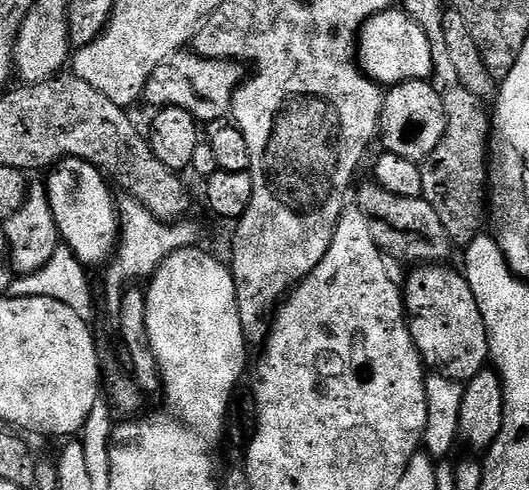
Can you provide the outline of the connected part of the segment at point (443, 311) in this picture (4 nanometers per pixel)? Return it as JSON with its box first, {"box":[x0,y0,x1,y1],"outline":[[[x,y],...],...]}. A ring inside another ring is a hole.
{"box":[403,263,490,383],"outline":[[[438,263],[436,265],[423,265],[414,268],[413,274],[409,277],[409,282],[403,285],[403,300],[405,302],[405,307],[408,316],[411,318],[409,321],[409,333],[413,337],[413,342],[417,348],[417,354],[421,357],[422,362],[426,370],[432,371],[434,374],[439,376],[445,376],[449,380],[458,381],[462,383],[467,383],[480,369],[486,368],[487,362],[490,360],[489,355],[489,333],[485,329],[485,324],[481,318],[481,312],[479,311],[479,303],[475,303],[475,295],[473,294],[473,289],[467,283],[464,272],[458,271],[457,273],[453,269],[445,269],[444,264]]]}

